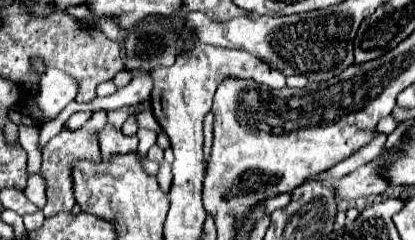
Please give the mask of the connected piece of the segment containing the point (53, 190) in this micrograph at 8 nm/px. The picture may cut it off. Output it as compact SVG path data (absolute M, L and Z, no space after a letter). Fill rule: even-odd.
M95 111L93 117L89 119L89 123L85 127L81 127L77 131L61 131L59 135L55 135L43 147L43 153L41 153L41 171L39 173L41 173L41 177L47 183L46 218L57 215L57 213L69 211L75 205L75 197L71 193L71 165L73 165L75 159L99 161L99 157L101 157L99 143L95 141L93 133L95 133L95 129L103 129L105 123L107 123L106 111ZM49 204L51 204L51 207L49 207Z

